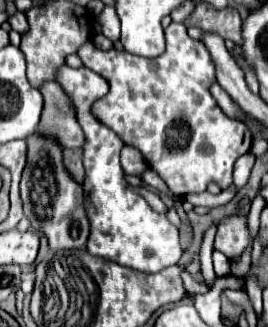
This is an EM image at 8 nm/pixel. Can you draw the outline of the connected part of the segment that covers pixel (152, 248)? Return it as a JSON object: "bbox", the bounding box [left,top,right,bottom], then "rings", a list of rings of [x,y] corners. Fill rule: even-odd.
{"bbox":[57,66,183,272],"rings":[[[63,66],[59,70],[57,82],[73,98],[77,106],[77,120],[87,138],[83,146],[83,164],[85,164],[83,188],[89,196],[89,202],[95,208],[95,210],[87,210],[91,222],[87,250],[93,256],[113,260],[121,266],[129,266],[139,272],[159,272],[167,266],[177,264],[177,260],[183,254],[177,228],[167,220],[165,214],[155,212],[143,196],[127,188],[123,172],[119,172],[119,152],[123,148],[123,140],[119,140],[119,136],[111,128],[105,128],[91,112],[93,102],[109,92],[107,80],[89,68],[75,70]]]}

